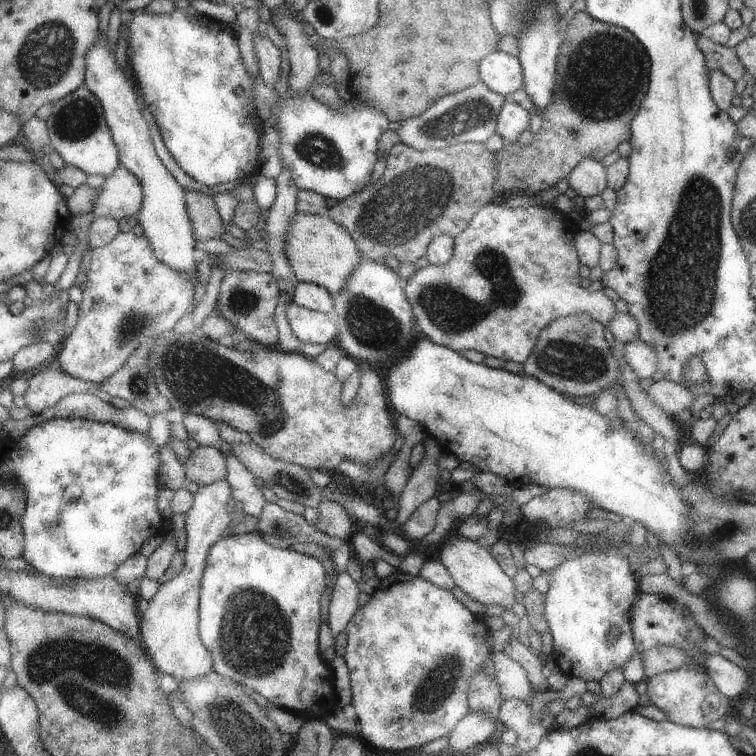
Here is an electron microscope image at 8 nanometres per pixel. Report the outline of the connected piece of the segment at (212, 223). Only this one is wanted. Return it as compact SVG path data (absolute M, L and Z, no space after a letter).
M188 190L187 201L199 240L219 238L221 234L227 232L219 212L220 207L213 196L198 190Z

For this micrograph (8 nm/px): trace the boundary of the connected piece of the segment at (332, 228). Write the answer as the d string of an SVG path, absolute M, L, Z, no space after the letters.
M299 210L293 218L285 238L287 257L295 276L303 282L320 283L334 294L347 287L347 280L355 274L362 263L359 244L350 230L336 222L328 214L315 215Z

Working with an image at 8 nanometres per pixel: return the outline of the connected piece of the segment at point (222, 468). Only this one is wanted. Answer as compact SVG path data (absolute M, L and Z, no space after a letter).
M198 446L186 463L186 471L189 480L201 487L213 485L229 477L229 460L218 446Z

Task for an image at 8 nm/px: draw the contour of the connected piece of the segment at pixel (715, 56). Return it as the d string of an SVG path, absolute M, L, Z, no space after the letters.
M701 34L697 37L698 48L704 53L705 65L711 70L722 71L724 75L732 80L746 77L746 69L742 66L740 59L735 55L734 49L726 45L714 44Z

